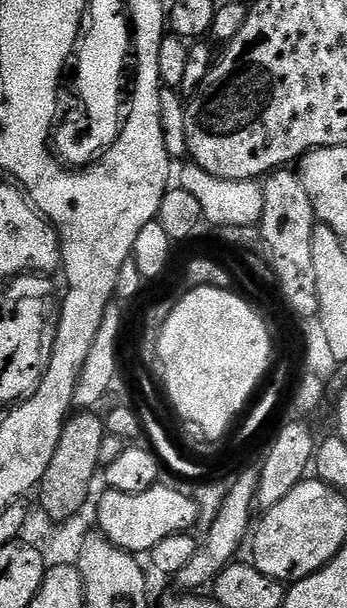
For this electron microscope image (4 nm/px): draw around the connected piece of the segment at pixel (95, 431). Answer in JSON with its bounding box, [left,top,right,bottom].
[36,411,106,522]

